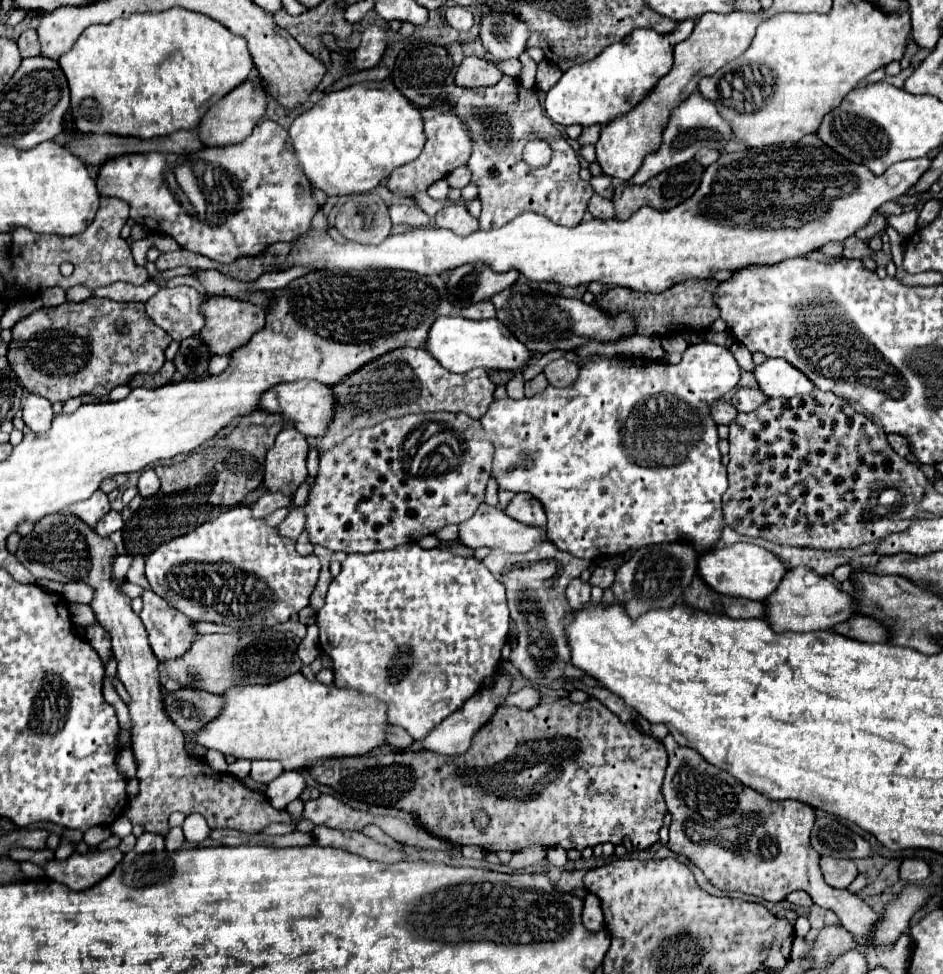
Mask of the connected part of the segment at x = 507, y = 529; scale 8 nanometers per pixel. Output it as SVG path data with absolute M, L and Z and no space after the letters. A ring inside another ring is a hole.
M482 503L478 507L478 511L474 513L472 519L460 523L460 541L472 549L478 549L478 547L492 547L494 549L496 547L496 549L502 549L508 553L526 553L532 547L536 547L538 543L542 543L544 539L546 539L546 535L542 529L532 527L532 525L524 525L516 519L510 519L502 509L490 507L486 503Z

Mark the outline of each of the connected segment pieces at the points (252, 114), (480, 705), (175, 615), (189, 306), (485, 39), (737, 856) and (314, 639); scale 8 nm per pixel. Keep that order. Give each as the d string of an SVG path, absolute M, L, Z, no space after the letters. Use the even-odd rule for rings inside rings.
M248 79L248 81L240 83L236 89L232 89L226 97L222 97L216 105L210 107L210 111L204 115L204 119L198 127L200 139L208 147L240 143L252 133L256 123L266 115L266 107L268 107L268 97L264 95L264 89L260 87L260 83L256 83L256 79Z
M496 675L496 681L492 685L492 689L480 689L476 695L472 695L472 699L468 699L468 703L460 709L460 711L454 711L448 719L444 719L444 723L440 723L424 741L424 749L430 749L434 753L442 753L442 755L462 755L468 745L472 743L476 731L480 731L480 727L484 727L492 715L496 713L496 709L502 705L504 701L504 695L510 691L512 687L512 677L510 675Z
M144 591L144 609L140 619L148 631L150 647L160 663L168 659L180 659L188 647L196 641L194 621L184 613L170 607L154 591Z
M164 287L146 301L146 313L174 341L182 341L198 335L204 327L204 317L200 315L204 299L192 287Z
M490 11L490 15L484 15L480 39L484 43L484 49L494 59L520 57L520 53L526 49L528 27L514 15Z
M666 735L662 743L668 751L668 769L662 783L662 795L672 815L668 847L676 855L688 857L698 869L702 869L706 879L722 891L742 891L770 903L782 901L792 891L806 891L816 905L834 911L842 925L848 927L848 931L856 935L858 941L872 943L872 931L880 921L878 913L872 907L868 907L858 895L852 895L846 889L834 889L826 885L822 879L818 867L820 855L810 845L810 831L816 819L812 807L800 801L774 801L768 795L762 795L760 791L746 787L728 771L722 771L706 763L696 749L678 745L672 735Z
M308 625L308 633L306 637L300 641L298 647L298 655L302 659L304 665L310 665L320 653L320 645L318 645L318 627L316 625Z

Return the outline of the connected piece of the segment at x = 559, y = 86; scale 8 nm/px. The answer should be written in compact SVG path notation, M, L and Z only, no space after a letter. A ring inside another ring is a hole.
M682 21L672 33L656 33L654 29L636 29L632 33L628 33L620 43L614 43L610 47L606 47L594 61L576 65L572 69L568 69L562 79L546 93L546 113L554 123L560 125L582 125L582 127L590 127L590 125L608 125L614 119L626 115L628 111L632 111L658 83L660 77L668 75L668 71L672 69L672 53L674 47L684 41L694 29L694 21Z

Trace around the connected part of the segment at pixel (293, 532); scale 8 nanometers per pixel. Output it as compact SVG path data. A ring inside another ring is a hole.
M292 507L290 509L290 513L288 513L288 517L276 527L278 529L278 533L282 535L282 537L290 537L290 539L296 539L302 531L304 531L304 511L300 509L300 507Z

